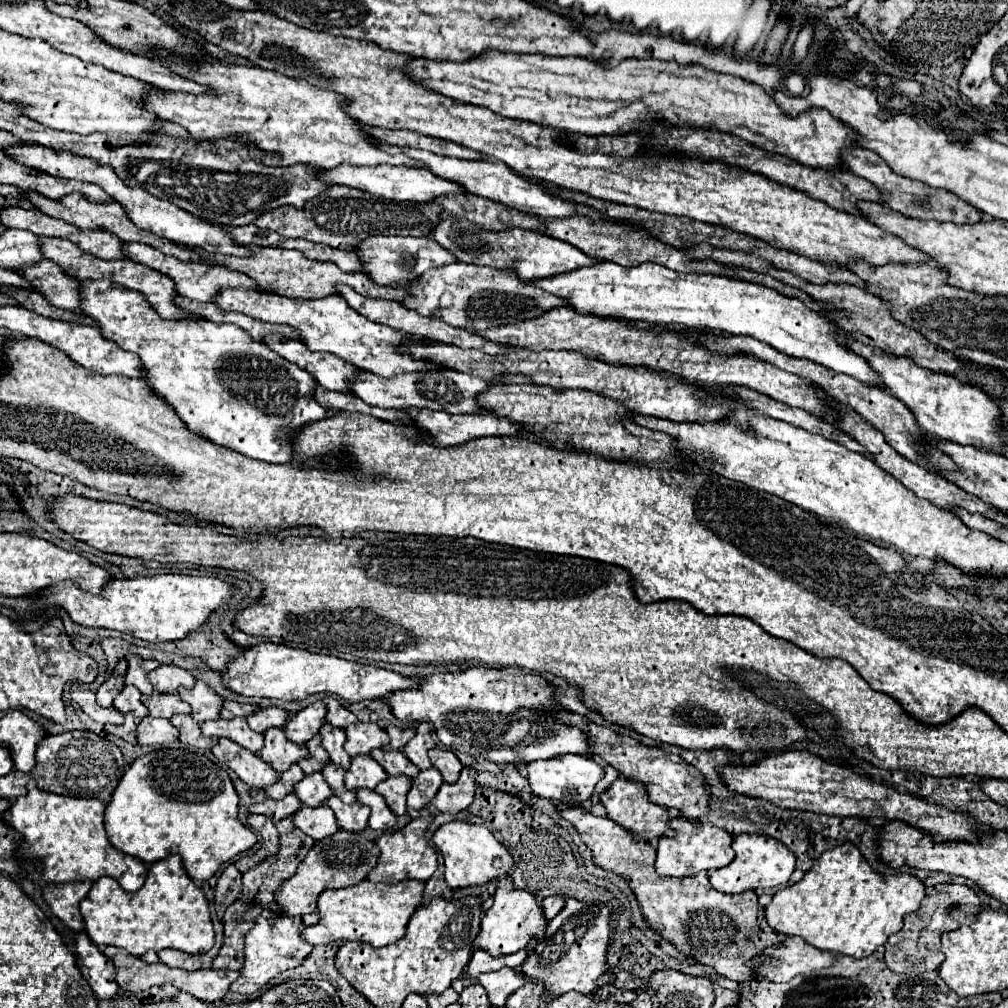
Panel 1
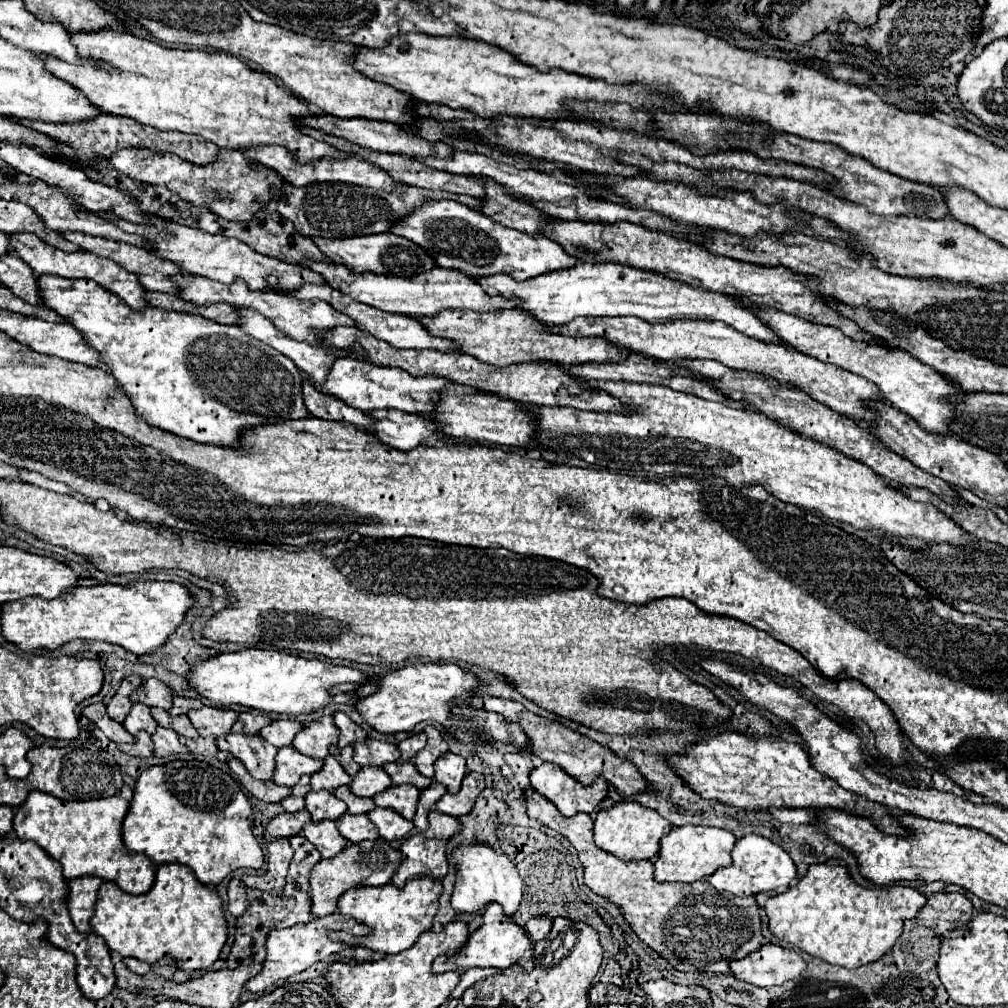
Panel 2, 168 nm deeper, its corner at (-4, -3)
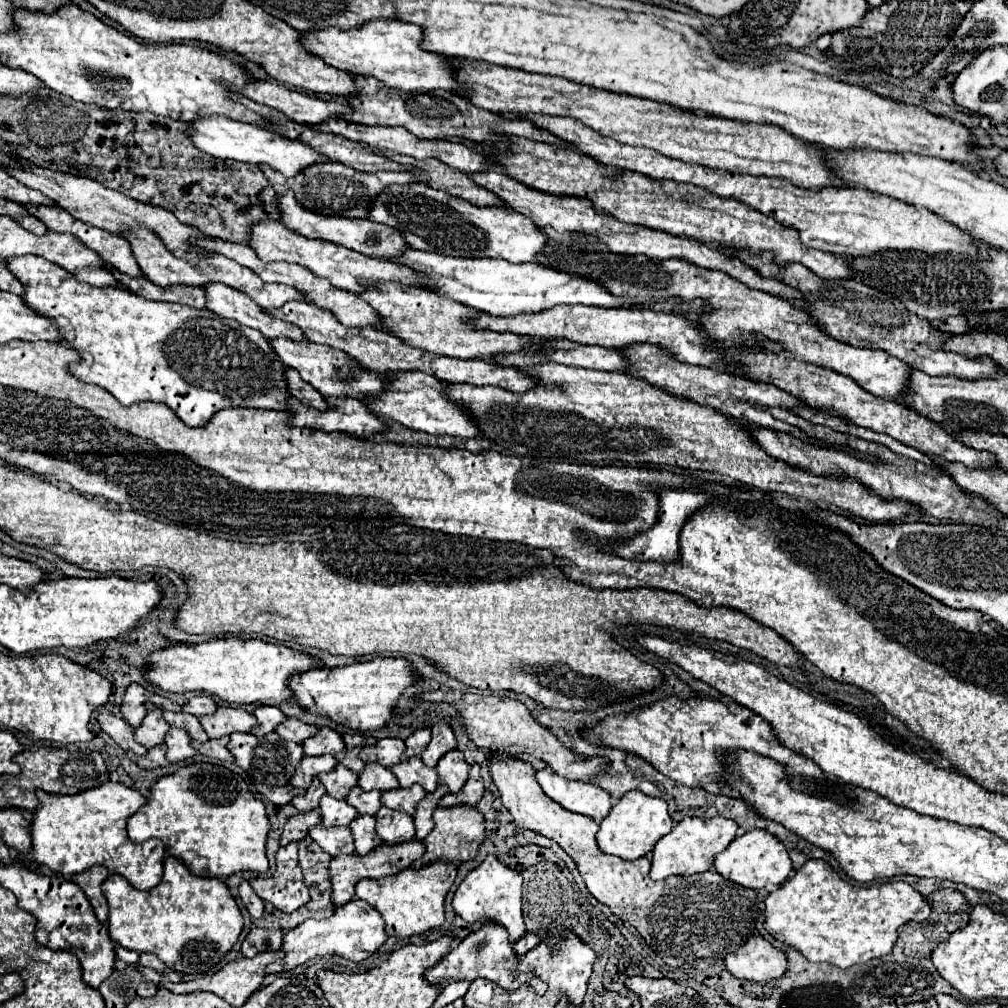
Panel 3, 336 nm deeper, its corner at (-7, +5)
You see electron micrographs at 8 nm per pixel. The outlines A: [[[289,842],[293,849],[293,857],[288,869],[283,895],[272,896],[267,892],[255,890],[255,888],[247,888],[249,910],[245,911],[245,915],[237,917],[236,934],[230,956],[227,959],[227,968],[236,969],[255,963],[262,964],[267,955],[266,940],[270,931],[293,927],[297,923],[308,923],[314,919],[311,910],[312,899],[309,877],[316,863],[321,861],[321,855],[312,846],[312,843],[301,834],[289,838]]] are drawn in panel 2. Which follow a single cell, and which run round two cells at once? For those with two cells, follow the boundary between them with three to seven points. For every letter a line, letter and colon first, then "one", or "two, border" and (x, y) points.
A: one

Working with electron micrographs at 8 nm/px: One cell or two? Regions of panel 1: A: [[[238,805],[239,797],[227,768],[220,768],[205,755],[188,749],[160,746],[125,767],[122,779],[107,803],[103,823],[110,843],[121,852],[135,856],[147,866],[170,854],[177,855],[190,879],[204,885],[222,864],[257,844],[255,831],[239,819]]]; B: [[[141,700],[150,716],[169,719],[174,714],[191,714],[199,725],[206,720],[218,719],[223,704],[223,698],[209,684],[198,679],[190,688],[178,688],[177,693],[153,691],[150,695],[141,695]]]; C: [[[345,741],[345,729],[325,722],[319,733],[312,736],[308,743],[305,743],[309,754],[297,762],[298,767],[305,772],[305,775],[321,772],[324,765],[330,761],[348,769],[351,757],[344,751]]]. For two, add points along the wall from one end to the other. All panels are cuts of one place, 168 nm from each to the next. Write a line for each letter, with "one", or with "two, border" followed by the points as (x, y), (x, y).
A: one
B: two, border (178, 693), (188, 704), (191, 713)
C: two, border (319, 733), (321, 746), (330, 760)

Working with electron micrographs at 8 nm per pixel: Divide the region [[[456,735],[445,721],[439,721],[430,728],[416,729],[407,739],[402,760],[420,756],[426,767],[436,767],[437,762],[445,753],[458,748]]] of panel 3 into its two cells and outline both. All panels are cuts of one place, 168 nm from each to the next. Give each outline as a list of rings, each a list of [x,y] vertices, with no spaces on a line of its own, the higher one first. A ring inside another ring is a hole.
[[[439,721],[430,727],[429,745],[420,756],[426,767],[436,767],[437,762],[445,753],[458,748],[455,736],[451,726],[445,721]]]
[[[424,727],[416,729],[407,739],[404,739],[406,748],[402,755],[402,760],[421,756],[430,742],[430,728]]]

